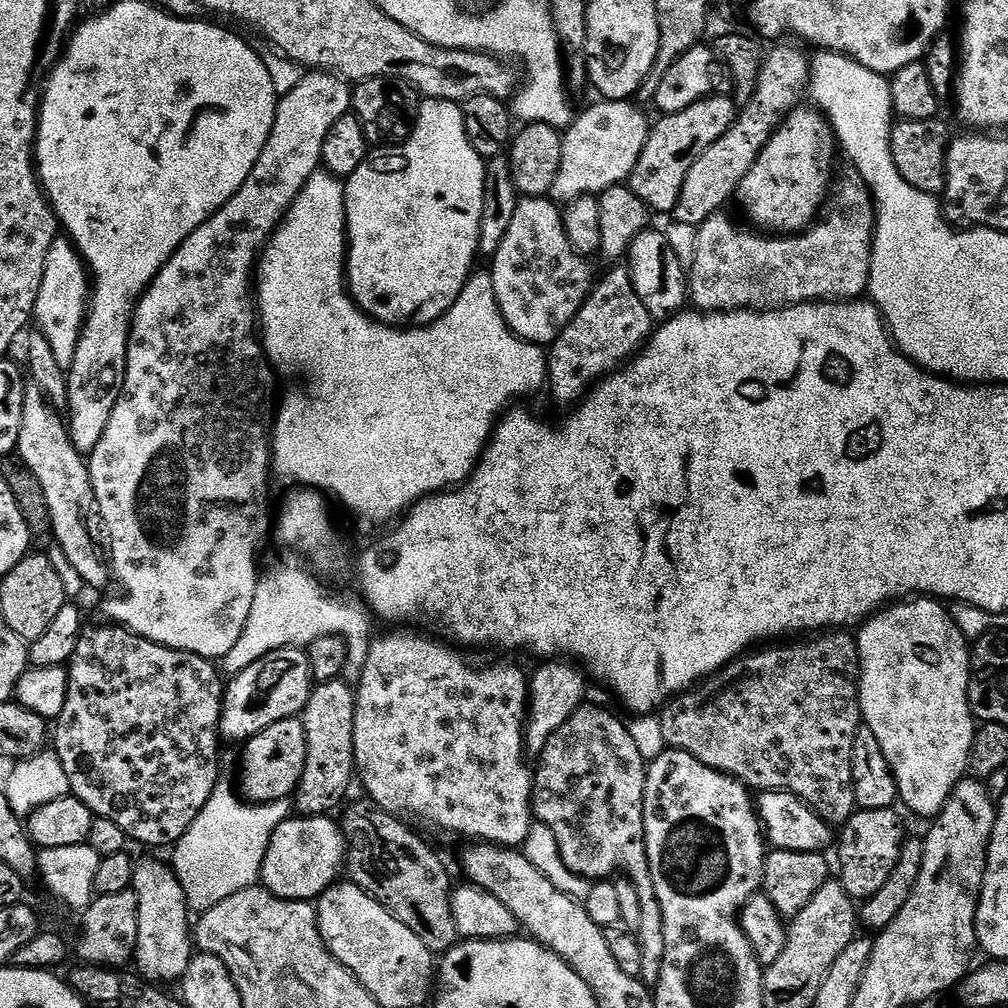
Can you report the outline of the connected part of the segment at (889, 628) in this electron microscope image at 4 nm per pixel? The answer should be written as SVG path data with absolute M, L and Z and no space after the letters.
M908 598L903 602L893 603L891 606L869 616L867 620L863 621L860 630L861 632L858 632L858 643L860 645L860 711L863 723L870 730L874 730L874 738L878 738L878 746L882 746L882 754L886 754L886 762L890 762L890 770L896 779L896 790L902 804L920 816L935 818L940 815L944 803L950 798L950 794L958 786L958 782L965 779L968 772L970 750L978 727L978 721L972 715L972 707L968 701L969 641L965 640L962 630L958 630L951 611L936 598Z

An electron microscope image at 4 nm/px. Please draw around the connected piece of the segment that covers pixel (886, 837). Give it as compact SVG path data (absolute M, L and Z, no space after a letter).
M890 808L886 810L857 810L853 812L847 824L843 825L841 832L844 833L841 836L839 833L838 836L838 848L840 844L840 873L838 873L838 879L853 901L869 900L871 896L878 894L878 890L882 890L886 878L890 878L890 870L894 870L906 839L906 833L904 833L903 826L900 825L898 813L899 811Z

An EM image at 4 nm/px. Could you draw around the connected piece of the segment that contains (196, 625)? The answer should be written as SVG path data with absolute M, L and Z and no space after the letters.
M312 70L305 74L298 82L298 86L290 90L289 93L281 95L276 105L276 117L274 118L274 126L270 130L270 138L266 142L266 146L262 150L262 154L258 158L258 162L254 166L254 170L250 170L250 178L246 178L246 182L242 182L242 186L238 190L238 194L234 194L234 198L230 198L215 212L210 219L202 222L202 226L198 226L198 230L194 230L194 234L190 234L190 238L186 238L186 242L182 242L178 246L175 254L167 260L162 266L162 270L151 284L144 290L144 295L140 298L140 303L136 305L136 311L132 318L132 333L128 336L128 361L126 362L126 370L124 371L124 385L120 388L120 397L114 406L114 410L110 414L110 422L106 422L106 431L102 433L102 442L98 442L98 446L94 446L94 450L87 457L88 473L92 479L92 489L94 490L94 505L95 511L100 511L100 520L104 523L104 528L108 531L108 548L112 551L112 560L110 556L110 576L118 587L124 591L125 600L119 600L118 597L112 596L104 604L104 612L109 616L109 621L115 622L119 627L126 628L133 632L136 636L146 638L155 644L161 644L167 648L173 648L179 652L189 652L190 654L198 654L202 658L213 662L220 662L223 656L228 656L240 644L240 639L244 636L244 627L248 624L248 619L251 621L254 616L256 606L256 582L258 579L258 571L256 572L256 515L260 512L260 495L264 492L264 487L268 484L268 476L270 480L270 465L272 462L272 436L270 429L274 424L274 400L272 404L272 395L277 395L278 384L276 388L276 380L278 381L277 373L274 371L262 343L261 333L258 331L258 308L254 303L254 269L258 264L258 254L263 253L265 244L272 239L272 233L280 226L284 216L288 213L294 201L298 198L298 194L306 186L306 182L310 182L312 175L321 167L320 159L322 158L322 142L326 142L326 134L330 134L330 126L334 126L334 122L338 122L338 118L349 115L352 106L352 88L349 81L323 70Z

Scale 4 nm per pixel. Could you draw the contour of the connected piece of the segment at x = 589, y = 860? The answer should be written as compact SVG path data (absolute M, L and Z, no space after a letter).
M588 702L581 706L565 724L558 726L558 730L552 735L550 742L546 742L546 746L539 752L537 760L540 761L534 764L534 775L532 778L532 814L539 823L545 824L550 830L554 830L554 838L558 838L562 862L566 862L566 866L574 874L585 876L587 880L593 882L604 882L617 874L623 874L638 890L638 902L641 904L638 910L642 913L642 918L634 931L642 946L642 974L639 979L643 980L648 989L655 989L662 974L662 962L666 958L666 934L662 926L662 906L658 906L658 894L654 894L654 878L650 878L650 862L648 861L646 842L644 841L644 777L646 775L646 759L644 760L643 754L640 753L639 742L632 737L631 730L614 713L607 712L604 708L595 708L591 702Z

